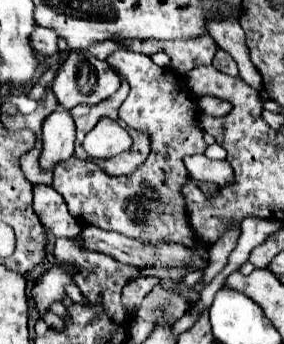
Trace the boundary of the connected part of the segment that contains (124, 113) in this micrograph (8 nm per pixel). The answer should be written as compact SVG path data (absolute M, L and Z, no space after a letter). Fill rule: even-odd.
M116 51L108 57L108 63L126 75L130 83L130 95L118 109L118 117L128 127L150 133L152 153L136 169L136 173L122 177L110 177L96 163L82 161L72 155L54 167L54 189L64 197L70 215L80 223L118 231L130 239L150 245L160 245L162 241L180 243L208 259L208 247L202 239L196 239L188 221L186 199L182 197L182 187L188 181L182 157L190 153L204 153L206 147L202 127L200 123L196 125L196 112L200 113L196 99L181 77L172 69L158 69L148 55Z

